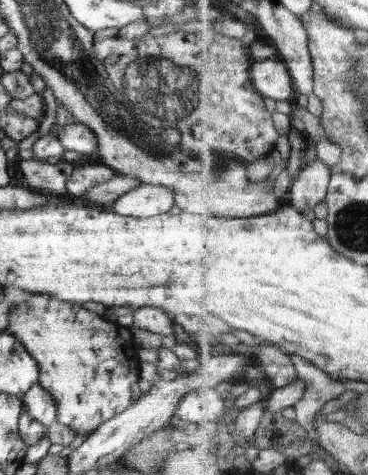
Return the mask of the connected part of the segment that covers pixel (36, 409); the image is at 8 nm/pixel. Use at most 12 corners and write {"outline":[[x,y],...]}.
{"outline":[[39,383],[22,396],[27,415],[50,426],[56,401]]}

